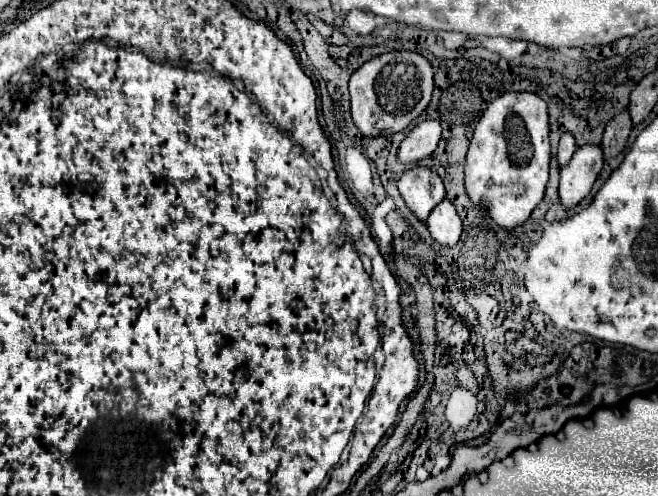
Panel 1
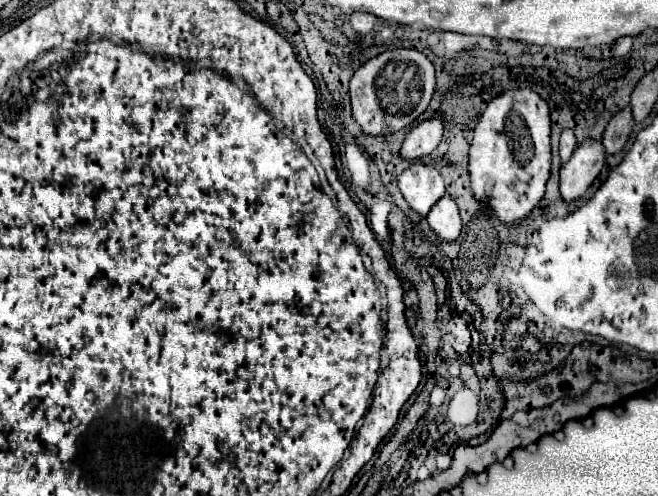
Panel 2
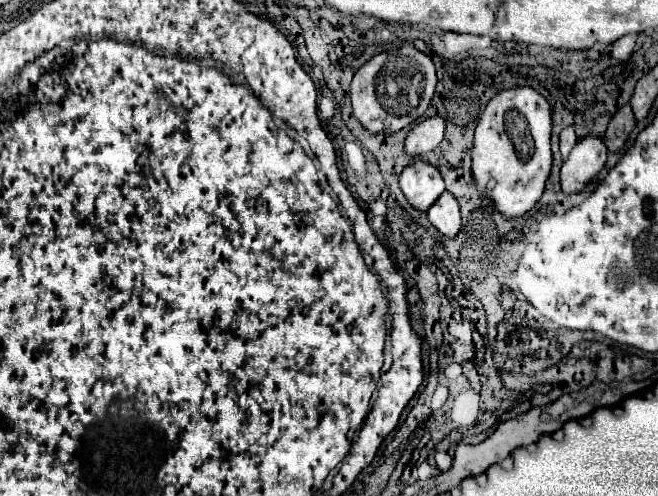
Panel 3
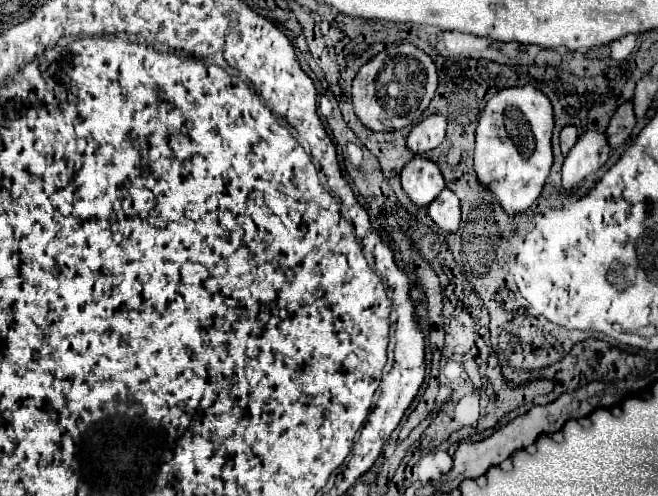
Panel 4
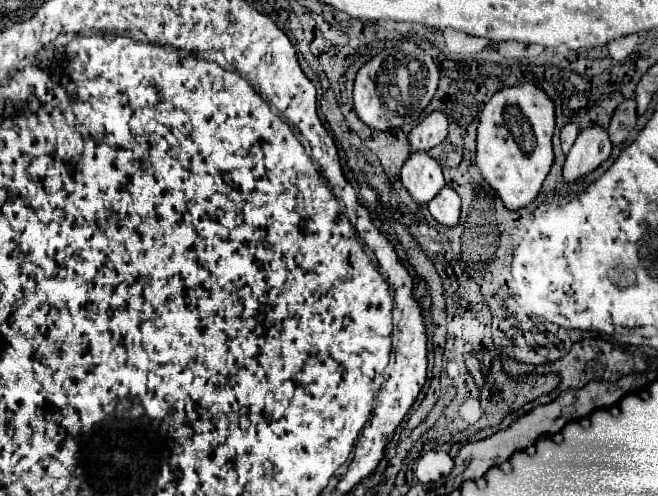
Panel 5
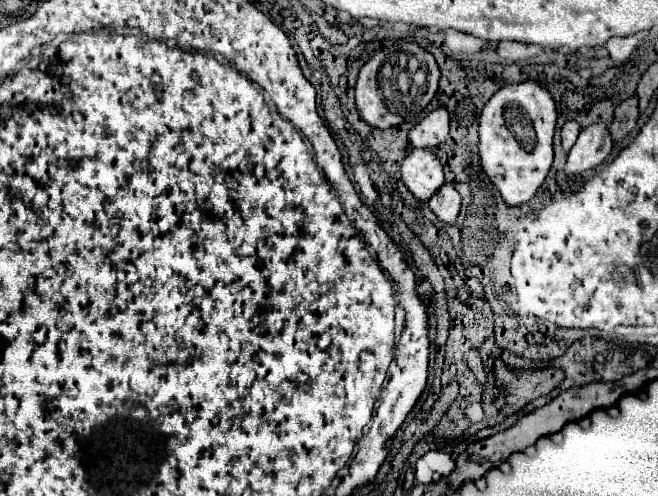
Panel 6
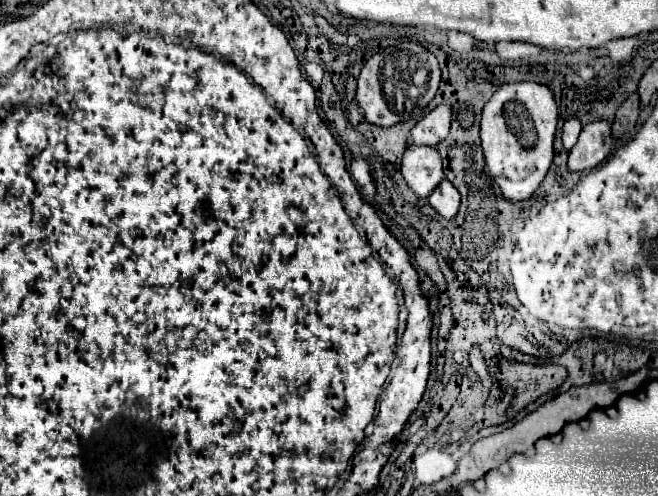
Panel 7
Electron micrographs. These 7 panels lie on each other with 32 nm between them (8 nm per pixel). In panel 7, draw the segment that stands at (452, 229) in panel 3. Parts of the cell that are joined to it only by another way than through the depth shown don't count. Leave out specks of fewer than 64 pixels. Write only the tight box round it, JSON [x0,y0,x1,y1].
[428,180,460,218]

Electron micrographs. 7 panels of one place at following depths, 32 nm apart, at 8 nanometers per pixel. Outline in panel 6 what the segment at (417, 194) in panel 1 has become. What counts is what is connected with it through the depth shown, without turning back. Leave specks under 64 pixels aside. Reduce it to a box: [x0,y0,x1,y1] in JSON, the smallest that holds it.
[402,148,444,200]

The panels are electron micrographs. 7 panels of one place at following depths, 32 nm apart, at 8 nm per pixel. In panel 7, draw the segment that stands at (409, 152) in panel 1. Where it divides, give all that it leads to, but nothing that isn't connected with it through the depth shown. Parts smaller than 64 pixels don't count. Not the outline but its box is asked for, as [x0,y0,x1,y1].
[410,104,452,146]

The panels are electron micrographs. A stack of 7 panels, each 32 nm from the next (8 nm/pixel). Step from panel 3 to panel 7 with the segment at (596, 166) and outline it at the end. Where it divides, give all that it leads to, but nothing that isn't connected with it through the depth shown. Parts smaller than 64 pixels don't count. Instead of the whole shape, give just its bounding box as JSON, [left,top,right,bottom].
[568,120,612,172]

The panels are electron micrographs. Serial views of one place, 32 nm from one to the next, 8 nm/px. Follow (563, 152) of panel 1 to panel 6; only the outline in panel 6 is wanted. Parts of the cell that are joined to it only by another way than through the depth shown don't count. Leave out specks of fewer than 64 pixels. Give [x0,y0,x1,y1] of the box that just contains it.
[562,120,580,152]

